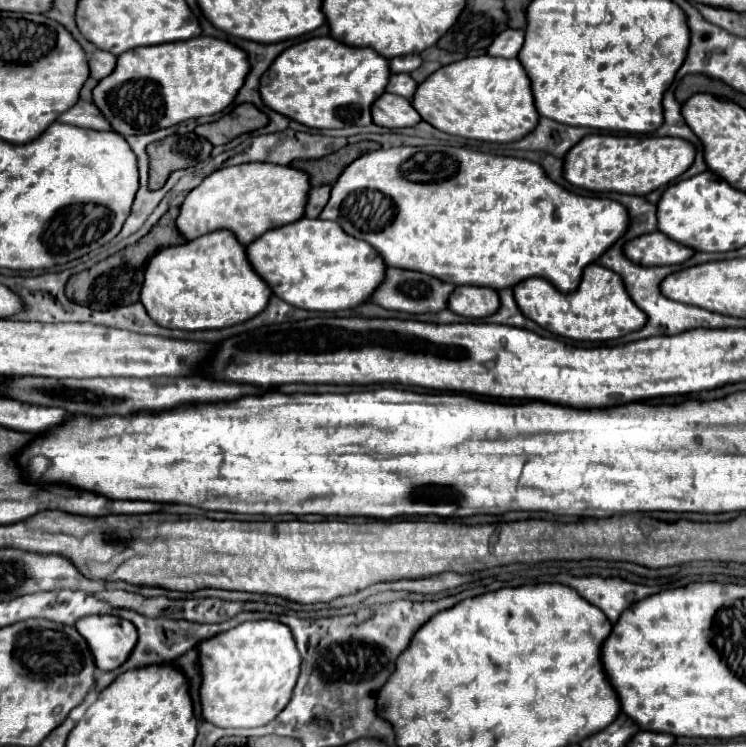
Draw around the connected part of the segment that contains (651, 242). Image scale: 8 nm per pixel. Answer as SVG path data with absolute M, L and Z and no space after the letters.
M656 230L626 242L624 254L626 258L642 266L662 266L682 264L694 254L694 250L686 250L686 246L678 246L678 242L670 242L664 234L658 234Z

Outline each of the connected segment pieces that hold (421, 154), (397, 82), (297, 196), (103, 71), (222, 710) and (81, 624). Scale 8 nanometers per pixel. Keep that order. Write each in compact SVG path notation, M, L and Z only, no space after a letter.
M400 146L400 148L388 148L388 150L376 150L362 154L358 160L348 164L336 184L332 186L330 200L320 212L322 220L332 220L342 226L342 230L358 240L366 240L370 246L376 248L376 252L382 256L386 266L394 268L404 268L404 270L418 270L430 276L440 278L442 282L450 282L454 286L460 284L476 284L476 286L488 286L494 290L502 288L512 288L518 282L538 276L548 282L552 282L560 292L572 292L578 288L578 282L582 278L582 270L592 264L610 244L614 244L626 230L626 212L622 210L622 204L610 200L610 198L592 198L592 196L578 196L556 182L552 182L540 164L530 162L530 160L520 160L520 158L508 158L508 156L494 156L494 154L484 154L478 150L468 150L468 148L458 148L458 146Z
M392 74L390 76L390 82L386 86L386 92L390 94L398 94L406 100L412 100L414 96L414 90L416 90L416 82L410 78L410 74Z
M252 162L220 168L186 194L180 204L176 228L186 240L194 240L214 230L230 230L240 244L248 246L260 234L302 218L302 202L306 202L308 188L308 176L288 166Z
M96 50L90 58L88 58L88 64L90 64L90 78L96 78L96 80L102 80L104 76L108 76L114 66L116 66L116 56L112 54L106 54L102 50Z
M274 620L244 622L198 644L200 664L200 706L202 718L220 728L256 728L270 722L290 702L290 694L300 670L300 654L290 628Z
M114 616L80 618L76 622L76 630L88 642L94 664L100 670L122 666L138 640L134 626Z

